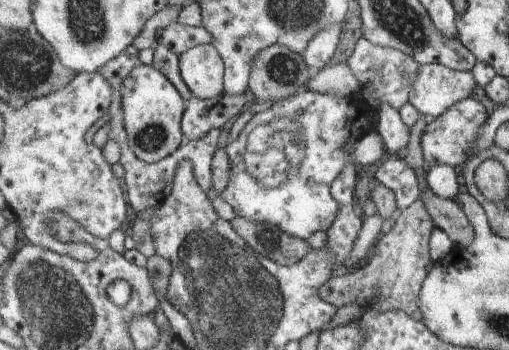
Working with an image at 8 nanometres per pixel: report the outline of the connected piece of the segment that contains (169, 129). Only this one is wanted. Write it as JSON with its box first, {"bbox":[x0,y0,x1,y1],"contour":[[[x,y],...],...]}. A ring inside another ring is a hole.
{"bbox":[121,64,186,163],"contour":[[[139,64],[132,70],[121,87],[124,126],[133,152],[145,162],[156,163],[171,156],[186,141],[182,118],[186,100],[177,88],[153,66]]]}

